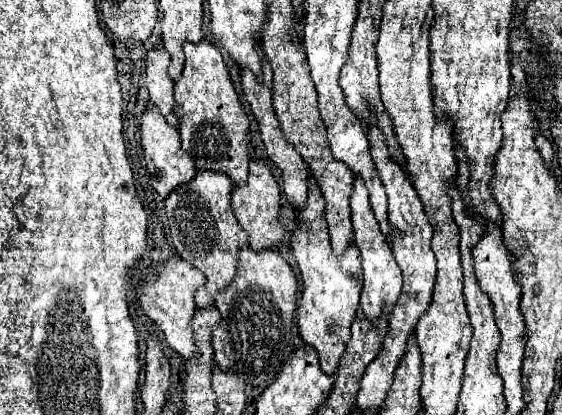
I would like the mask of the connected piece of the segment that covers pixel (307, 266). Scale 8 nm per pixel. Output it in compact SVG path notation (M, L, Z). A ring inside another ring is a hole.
M315 183L309 187L309 199L301 209L297 221L299 229L293 233L291 247L303 279L303 293L297 307L299 335L305 345L317 351L321 369L327 375L335 375L339 369L339 357L345 351L347 341L351 339L349 327L355 321L359 309L359 295L363 285L361 255L355 245L351 245L341 257L333 255L325 221L325 201Z

